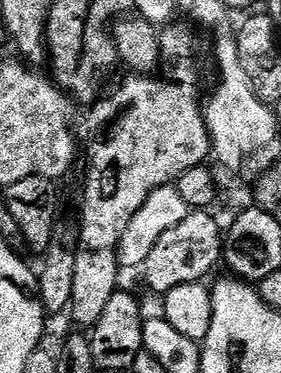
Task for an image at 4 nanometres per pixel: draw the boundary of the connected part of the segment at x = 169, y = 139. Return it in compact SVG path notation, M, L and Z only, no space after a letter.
M169 24L160 33L161 58L164 65L168 64L172 68L172 77L176 81L163 81L162 78L158 77L159 75L128 75L128 78L109 97L101 96L90 109L92 114L88 117L88 129L92 134L88 137L88 178L84 181L84 207L80 211L80 217L83 221L80 225L80 249L78 248L74 263L74 295L70 306L70 314L72 313L73 319L80 325L96 326L98 319L102 319L102 311L106 307L106 303L110 303L110 299L118 292L119 285L116 284L120 281L120 273L122 274L120 240L126 231L126 227L130 227L130 221L134 219L134 215L138 215L142 203L146 203L146 199L158 187L175 183L186 171L190 171L190 167L205 164L209 160L207 157L210 157L213 152L212 136L208 134L208 124L204 120L202 97L200 101L200 89L196 86L196 41L182 26L176 24Z

